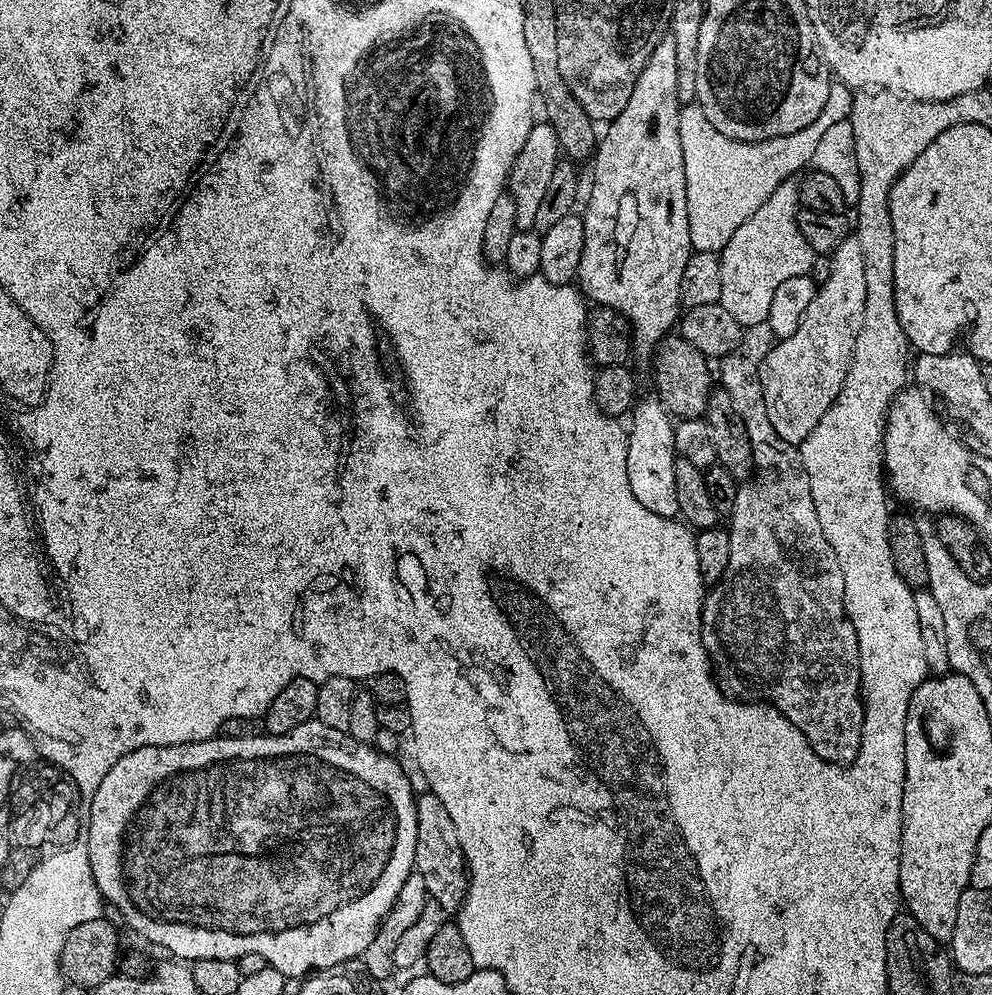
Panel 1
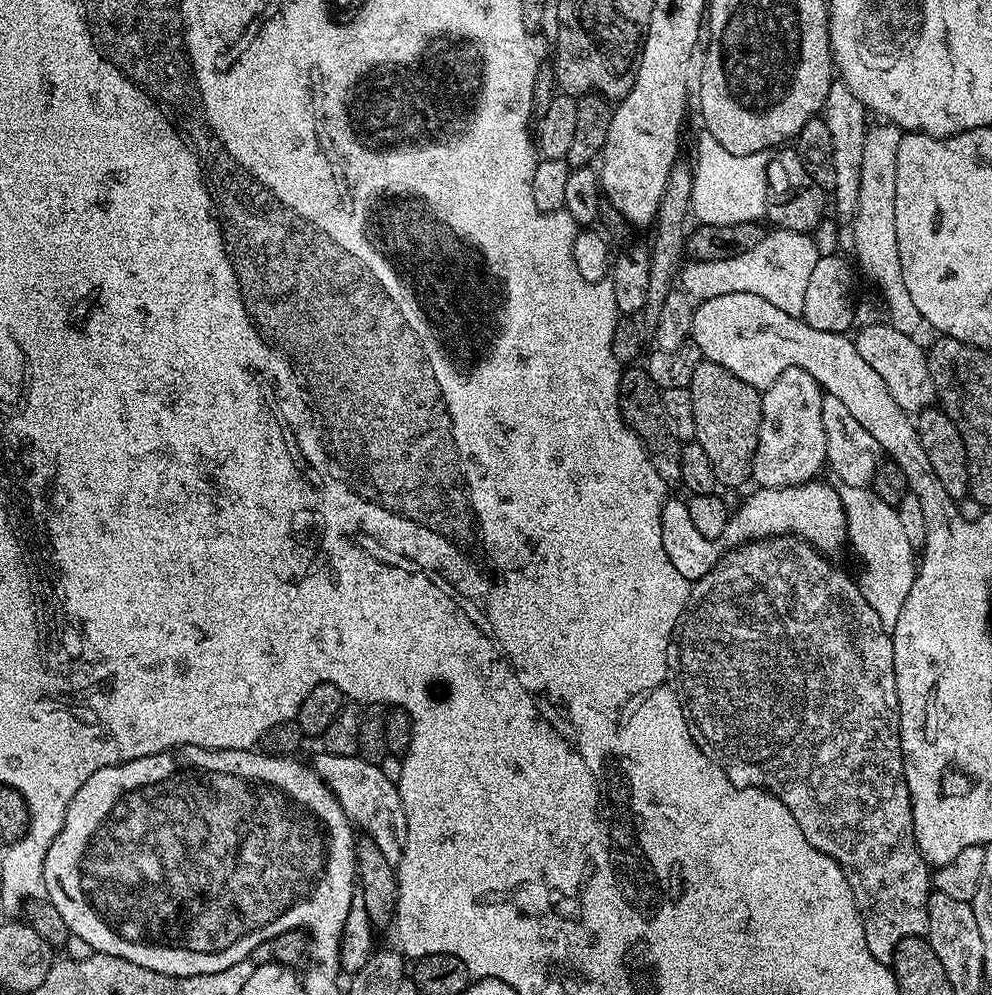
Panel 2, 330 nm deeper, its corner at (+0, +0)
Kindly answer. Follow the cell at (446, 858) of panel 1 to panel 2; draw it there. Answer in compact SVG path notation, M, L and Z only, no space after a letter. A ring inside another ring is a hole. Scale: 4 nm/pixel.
M320 750L313 760L310 760L310 767L313 772L318 774L320 781L328 787L334 794L334 798L342 806L342 810L346 814L346 818L351 820L353 825L361 833L365 832L367 839L372 841L374 846L382 850L383 857L393 866L400 863L404 847L406 846L406 810L402 806L402 798L397 784L390 782L389 779L382 774L382 770L378 765L371 765L358 755L339 756L338 754L330 754L329 752Z

